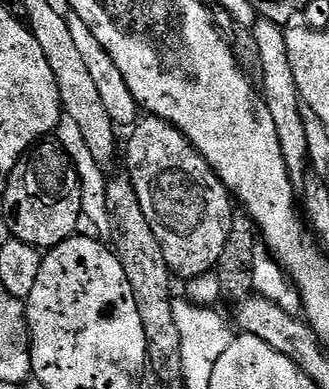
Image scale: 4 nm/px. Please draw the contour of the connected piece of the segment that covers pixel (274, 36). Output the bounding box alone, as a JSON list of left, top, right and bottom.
[252,18,308,182]

